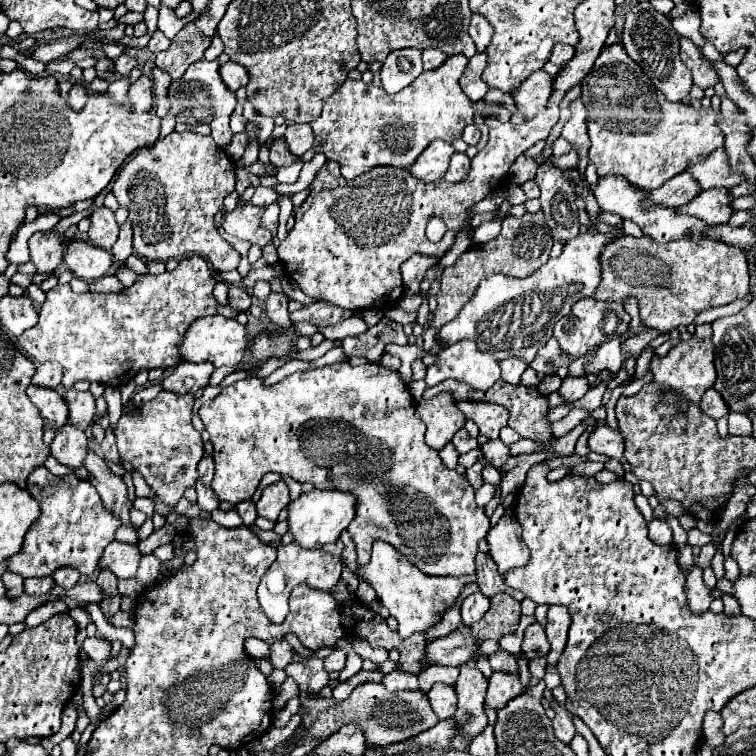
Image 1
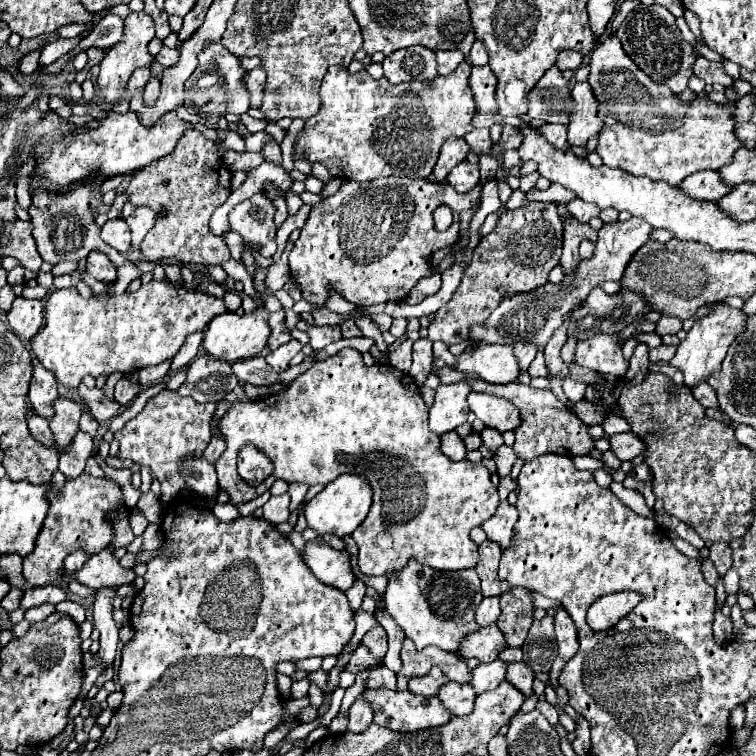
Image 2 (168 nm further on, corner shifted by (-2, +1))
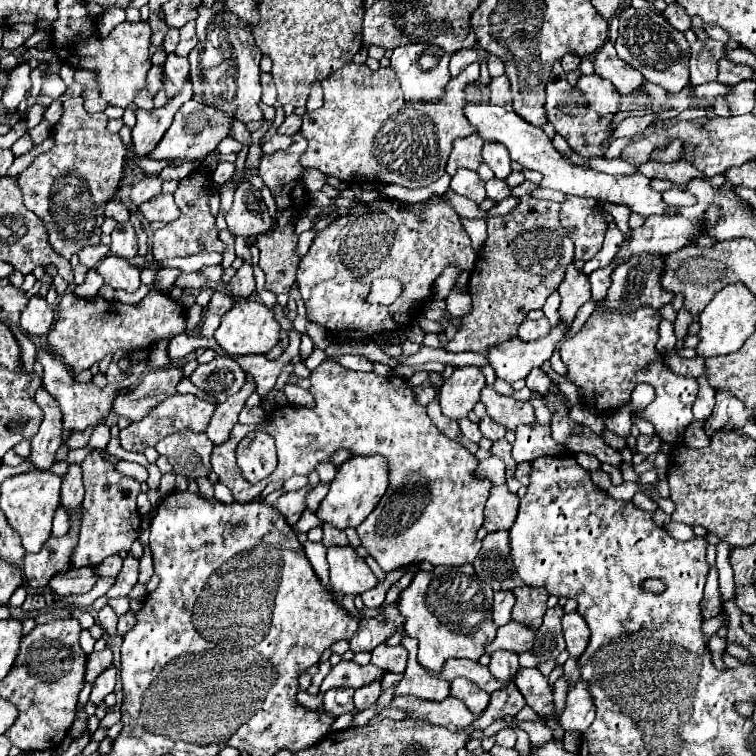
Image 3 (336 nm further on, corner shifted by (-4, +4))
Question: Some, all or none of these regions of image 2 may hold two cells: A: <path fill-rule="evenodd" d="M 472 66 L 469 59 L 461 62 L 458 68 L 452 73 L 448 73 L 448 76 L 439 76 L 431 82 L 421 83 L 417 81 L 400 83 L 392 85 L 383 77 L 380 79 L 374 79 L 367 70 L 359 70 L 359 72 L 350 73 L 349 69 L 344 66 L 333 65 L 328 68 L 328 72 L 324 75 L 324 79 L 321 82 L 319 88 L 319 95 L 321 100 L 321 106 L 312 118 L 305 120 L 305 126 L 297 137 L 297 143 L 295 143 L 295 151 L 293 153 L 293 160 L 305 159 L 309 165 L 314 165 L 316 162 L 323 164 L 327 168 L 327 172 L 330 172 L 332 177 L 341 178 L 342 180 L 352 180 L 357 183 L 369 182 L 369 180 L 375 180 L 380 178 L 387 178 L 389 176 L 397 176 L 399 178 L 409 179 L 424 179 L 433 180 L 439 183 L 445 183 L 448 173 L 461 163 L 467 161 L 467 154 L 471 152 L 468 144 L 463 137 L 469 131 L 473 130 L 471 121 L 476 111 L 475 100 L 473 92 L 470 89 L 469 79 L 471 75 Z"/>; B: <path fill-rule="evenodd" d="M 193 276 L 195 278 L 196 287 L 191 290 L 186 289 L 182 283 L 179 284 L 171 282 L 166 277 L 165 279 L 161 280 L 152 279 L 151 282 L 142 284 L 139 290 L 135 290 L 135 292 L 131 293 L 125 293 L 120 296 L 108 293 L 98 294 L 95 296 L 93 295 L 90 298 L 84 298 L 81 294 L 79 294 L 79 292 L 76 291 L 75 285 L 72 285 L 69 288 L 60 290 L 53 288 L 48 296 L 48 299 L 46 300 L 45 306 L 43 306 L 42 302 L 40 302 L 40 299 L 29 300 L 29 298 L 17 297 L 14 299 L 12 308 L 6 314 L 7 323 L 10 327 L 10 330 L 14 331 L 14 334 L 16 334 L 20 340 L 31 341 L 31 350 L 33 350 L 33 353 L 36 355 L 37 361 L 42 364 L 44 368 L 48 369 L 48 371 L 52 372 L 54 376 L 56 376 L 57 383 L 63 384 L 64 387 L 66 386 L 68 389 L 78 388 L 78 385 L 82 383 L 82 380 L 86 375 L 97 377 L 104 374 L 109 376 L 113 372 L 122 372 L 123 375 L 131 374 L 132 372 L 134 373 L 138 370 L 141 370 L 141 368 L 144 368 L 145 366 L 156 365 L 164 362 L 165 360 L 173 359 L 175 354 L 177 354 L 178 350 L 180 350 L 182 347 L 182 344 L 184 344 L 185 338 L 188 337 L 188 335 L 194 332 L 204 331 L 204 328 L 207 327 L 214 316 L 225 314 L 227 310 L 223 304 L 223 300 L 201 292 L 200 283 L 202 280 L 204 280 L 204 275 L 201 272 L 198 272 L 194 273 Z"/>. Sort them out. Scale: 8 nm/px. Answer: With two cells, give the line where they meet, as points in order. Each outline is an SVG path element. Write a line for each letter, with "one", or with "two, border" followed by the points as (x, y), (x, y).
A: two, border (462, 137), (451, 136), (441, 146), (431, 173), (431, 179)
B: two, border (44, 306), (43, 324), (31, 340)

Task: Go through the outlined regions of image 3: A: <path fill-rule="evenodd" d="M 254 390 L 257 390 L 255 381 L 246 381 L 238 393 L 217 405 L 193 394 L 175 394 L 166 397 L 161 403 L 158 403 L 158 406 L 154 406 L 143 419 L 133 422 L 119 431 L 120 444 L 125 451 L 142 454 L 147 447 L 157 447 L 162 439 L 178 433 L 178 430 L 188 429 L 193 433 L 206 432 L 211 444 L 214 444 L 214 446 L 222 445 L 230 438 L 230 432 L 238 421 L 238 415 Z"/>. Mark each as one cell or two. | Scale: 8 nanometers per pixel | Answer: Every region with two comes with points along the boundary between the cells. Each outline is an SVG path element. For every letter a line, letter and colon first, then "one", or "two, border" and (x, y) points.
A: two, border (217, 405), (211, 414), (205, 431)

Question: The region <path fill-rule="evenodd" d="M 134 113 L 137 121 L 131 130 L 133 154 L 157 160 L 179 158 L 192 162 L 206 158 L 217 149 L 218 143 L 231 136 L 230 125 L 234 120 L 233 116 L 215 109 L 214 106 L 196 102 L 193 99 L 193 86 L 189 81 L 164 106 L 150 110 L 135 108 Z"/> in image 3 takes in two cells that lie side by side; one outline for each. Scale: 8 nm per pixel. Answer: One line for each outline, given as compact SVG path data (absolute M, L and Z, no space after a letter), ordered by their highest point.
M185 82L182 90L172 99L169 99L164 106L150 110L135 108L137 121L132 128L131 139L133 144L133 154L141 158L147 158L158 142L162 140L173 121L174 114L183 103L187 103L193 98L193 86L191 82Z
M192 98L187 103L183 103L176 111L170 128L163 134L162 140L158 142L157 148L149 154L148 158L157 160L179 158L188 162L206 158L217 149L218 143L225 137L231 136L230 125L233 120L233 116L215 109L214 106L196 102Z

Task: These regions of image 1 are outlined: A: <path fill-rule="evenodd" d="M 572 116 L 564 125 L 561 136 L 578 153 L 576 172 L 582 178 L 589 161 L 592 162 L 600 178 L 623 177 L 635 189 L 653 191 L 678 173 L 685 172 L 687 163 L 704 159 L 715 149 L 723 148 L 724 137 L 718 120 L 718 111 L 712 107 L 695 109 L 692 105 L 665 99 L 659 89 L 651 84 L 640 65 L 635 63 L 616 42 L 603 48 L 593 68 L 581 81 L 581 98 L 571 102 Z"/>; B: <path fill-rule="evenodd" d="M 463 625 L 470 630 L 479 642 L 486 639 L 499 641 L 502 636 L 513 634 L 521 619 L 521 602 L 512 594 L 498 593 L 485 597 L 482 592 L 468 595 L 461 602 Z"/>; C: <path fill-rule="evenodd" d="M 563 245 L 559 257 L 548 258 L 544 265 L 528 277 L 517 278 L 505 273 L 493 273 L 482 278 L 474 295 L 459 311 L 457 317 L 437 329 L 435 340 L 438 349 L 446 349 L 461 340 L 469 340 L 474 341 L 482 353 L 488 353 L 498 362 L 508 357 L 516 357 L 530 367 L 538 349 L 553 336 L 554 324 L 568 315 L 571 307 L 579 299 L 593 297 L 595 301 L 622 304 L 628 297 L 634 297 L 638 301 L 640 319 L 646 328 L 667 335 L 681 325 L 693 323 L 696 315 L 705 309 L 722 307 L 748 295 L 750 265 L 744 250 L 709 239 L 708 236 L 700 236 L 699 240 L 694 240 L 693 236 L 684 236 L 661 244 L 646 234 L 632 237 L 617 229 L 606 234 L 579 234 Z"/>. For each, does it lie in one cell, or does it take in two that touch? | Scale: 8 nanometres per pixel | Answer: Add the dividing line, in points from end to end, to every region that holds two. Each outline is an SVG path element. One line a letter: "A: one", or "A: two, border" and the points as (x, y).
A: two, border (581, 98), (586, 111), (585, 124), (590, 142), (588, 150), (589, 160)
B: two, border (489, 597), (489, 606), (482, 616), (468, 625)
C: two, border (624, 233), (609, 240), (598, 254), (600, 279), (593, 290), (592, 296)

